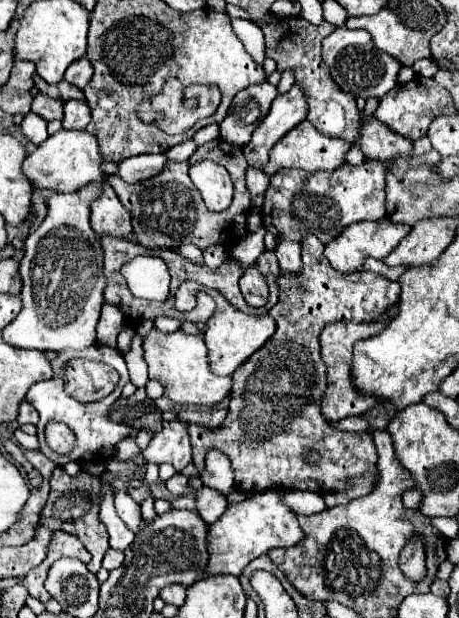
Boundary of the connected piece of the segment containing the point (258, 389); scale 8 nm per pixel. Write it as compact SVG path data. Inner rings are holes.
M307 235L303 239L303 273L297 279L291 277L291 273L281 273L277 283L281 289L281 297L279 303L269 311L269 315L277 323L277 333L233 373L229 413L221 427L207 429L201 425L188 424L188 433L193 445L193 463L197 471L203 471L205 455L213 449L219 449L229 457L235 473L235 487L243 493L261 493L269 489L299 489L323 495L341 491L347 487L347 479L365 471L377 473L377 453L373 437L369 433L337 433L337 429L331 423L327 423L327 419L323 419L323 415L319 413L319 397L323 395L323 389L327 385L327 369L321 359L319 333L327 323L335 321L369 323L379 319L387 311L387 307L391 307L397 301L399 283L389 281L383 275L371 271L351 275L335 271L329 265L327 257L323 257L323 243L319 243L315 235ZM307 451L317 451L319 463L307 463L303 457Z

